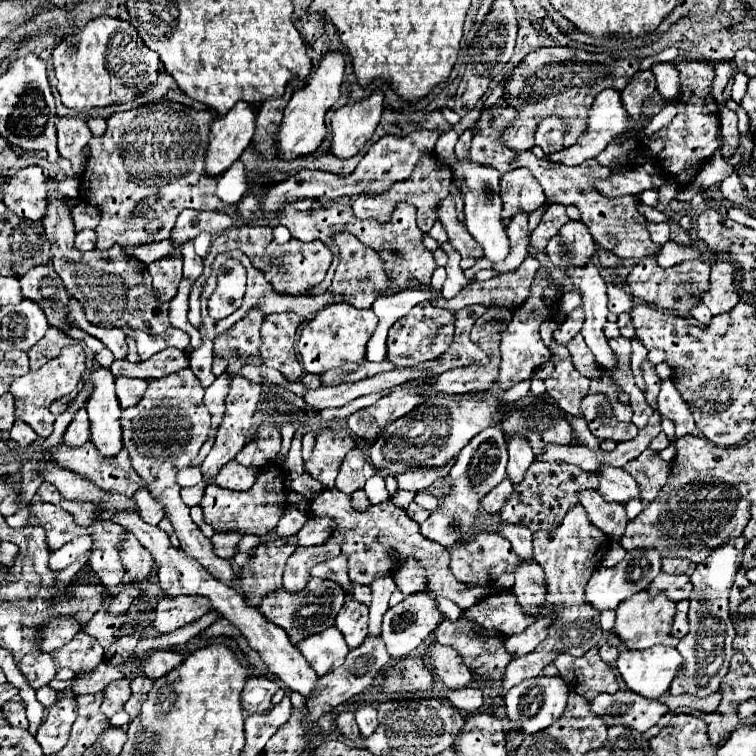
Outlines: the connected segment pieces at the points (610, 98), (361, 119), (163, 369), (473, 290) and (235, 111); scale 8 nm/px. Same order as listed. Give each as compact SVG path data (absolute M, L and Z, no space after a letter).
M605 89L605 91L601 91L601 93L597 95L597 99L595 99L595 103L593 103L593 107L591 107L591 111L589 111L589 127L587 127L585 135L581 135L581 139L579 139L575 145L571 145L571 147L561 151L555 151L555 153L551 153L551 155L546 156L546 158L550 161L560 162L569 166L581 165L583 161L597 157L613 139L617 139L619 135L627 133L633 125L637 125L637 129L643 129L643 127L649 125L649 121L651 121L651 117L645 117L645 115L641 115L639 119L631 117L631 115L627 113L625 105L623 105L621 93L619 93L617 89Z
M375 89L369 97L339 107L331 119L331 153L337 157L357 155L373 137L383 113L383 103L383 91Z
M163 349L161 353L153 355L147 361L141 363L131 363L131 361L113 361L111 371L117 375L129 375L129 377L143 377L143 379L153 379L153 377L165 377L169 373L175 373L179 369L189 367L189 359L185 357L183 351L179 349Z
M531 255L521 263L519 269L511 273L497 273L489 281L469 281L453 299L445 299L441 293L433 295L429 301L439 307L449 309L463 309L467 305L479 303L483 307L489 305L503 305L503 307L517 307L529 295L529 287L533 283L533 275L541 267L537 259Z
M239 101L229 113L211 123L207 147L207 175L227 171L251 143L257 127L257 105Z

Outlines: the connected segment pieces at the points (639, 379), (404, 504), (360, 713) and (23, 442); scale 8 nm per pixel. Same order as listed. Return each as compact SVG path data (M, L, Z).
M633 339L633 355L631 355L631 369L633 369L633 375L635 375L635 383L639 389L645 387L643 383L643 369L641 369L641 363L647 359L647 349L637 341Z
M397 491L397 493L393 493L391 495L391 503L395 505L395 507L401 507L401 509L407 509L409 507L409 503L413 501L413 497L415 497L415 493L411 493L411 491Z
M357 709L355 715L357 715L357 725L359 725L359 731L361 731L363 737L371 735L377 729L379 721L377 721L377 711L375 709Z
M19 417L15 419L9 435L11 435L11 439L17 441L21 447L29 447L29 445L37 439L37 433L33 431L33 427L29 427L29 425L27 425L23 419L19 419Z

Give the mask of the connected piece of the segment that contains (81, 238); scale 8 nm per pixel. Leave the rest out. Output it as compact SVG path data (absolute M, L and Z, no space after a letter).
M83 229L77 233L75 237L75 245L79 251L89 251L95 249L95 241L97 241L97 233L93 229Z

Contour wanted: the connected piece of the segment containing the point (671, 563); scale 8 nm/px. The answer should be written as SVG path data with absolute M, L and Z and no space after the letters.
M663 559L663 571L671 573L671 575L679 575L679 573L687 573L691 575L695 571L695 563L689 559Z

